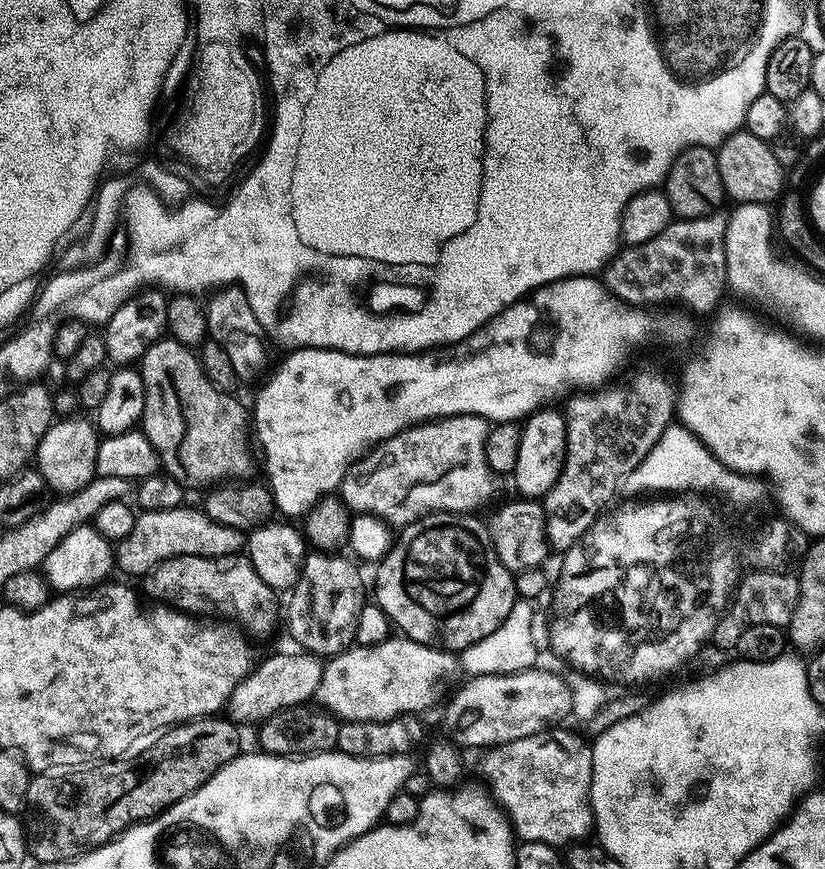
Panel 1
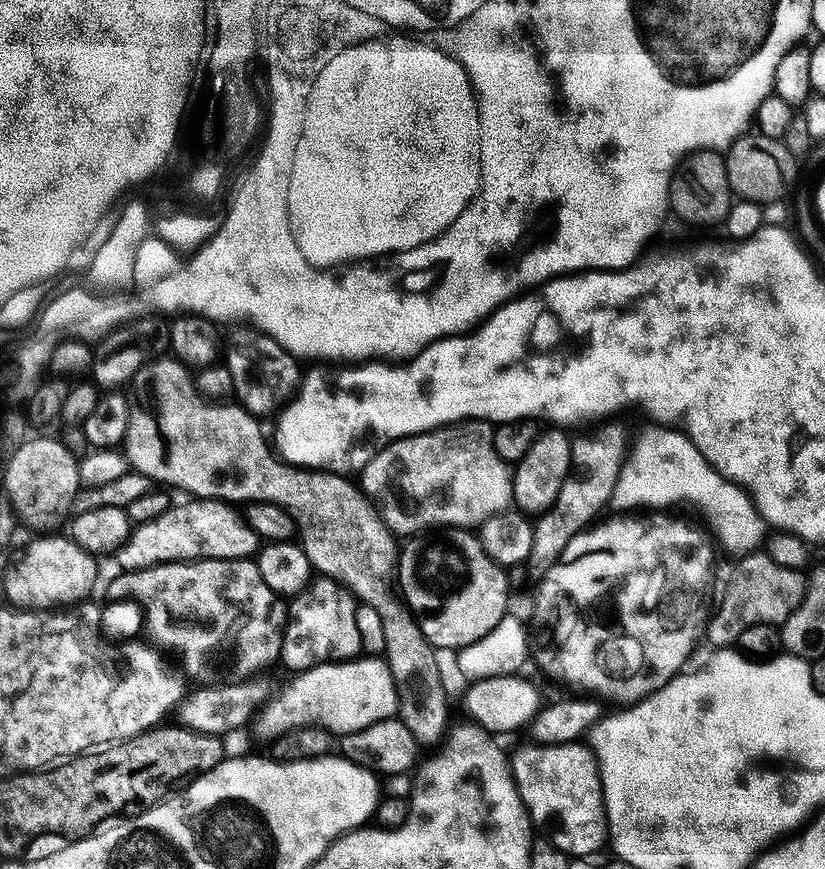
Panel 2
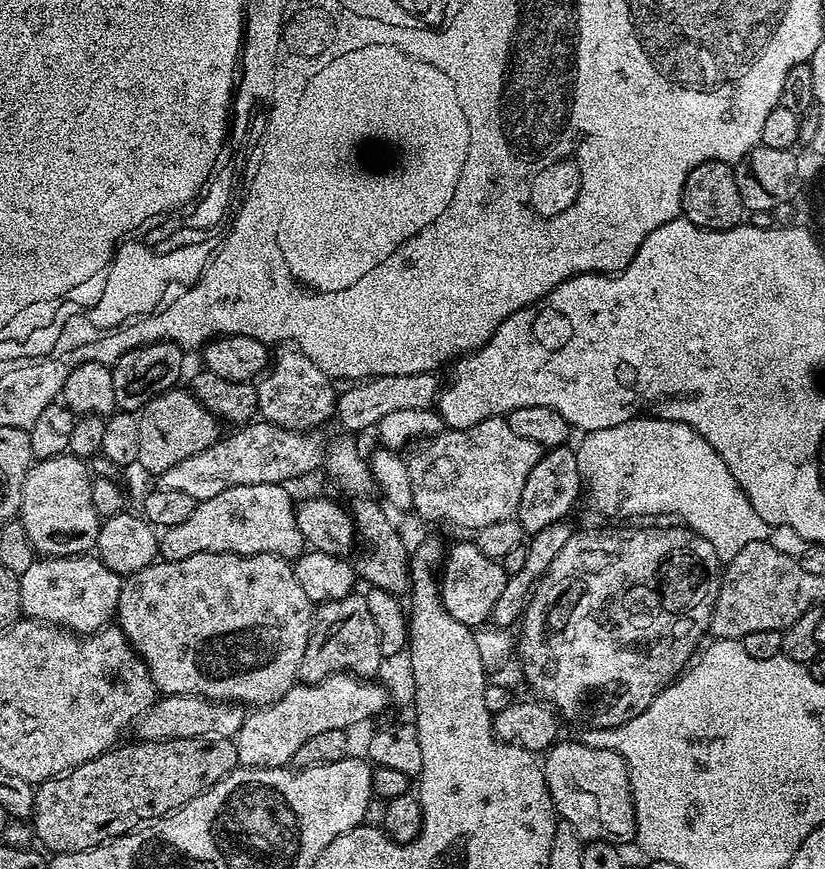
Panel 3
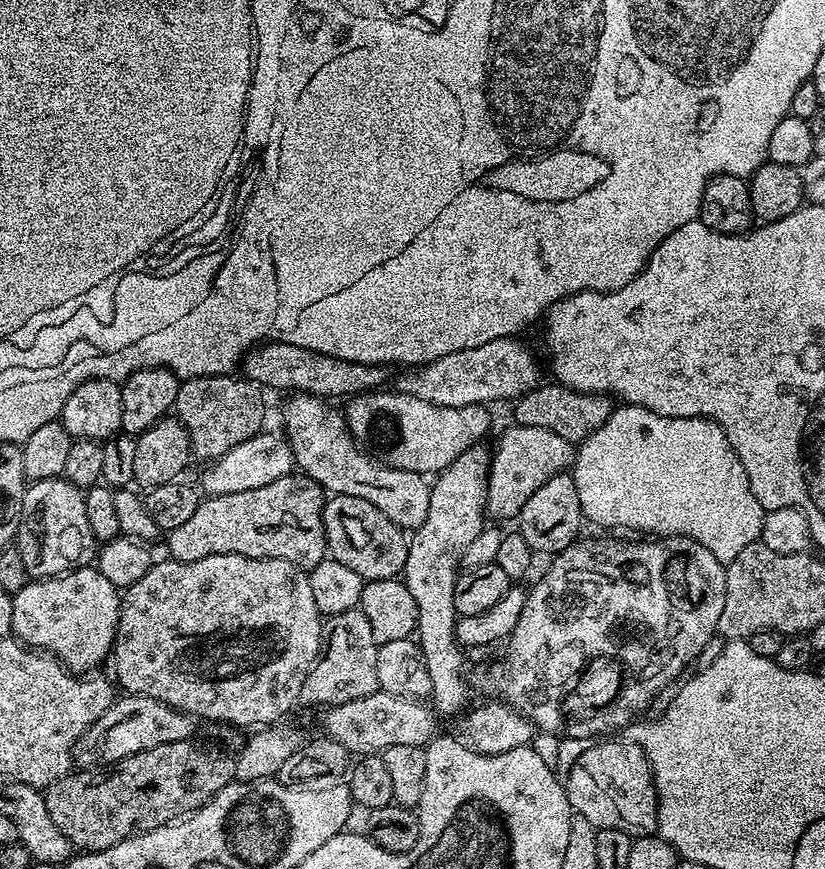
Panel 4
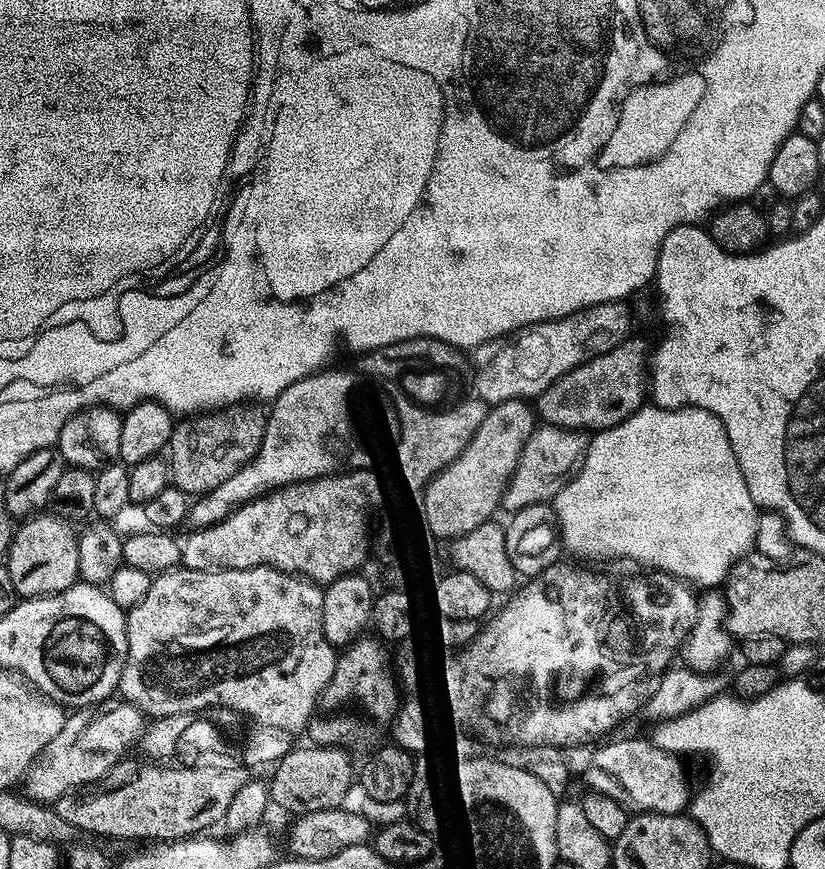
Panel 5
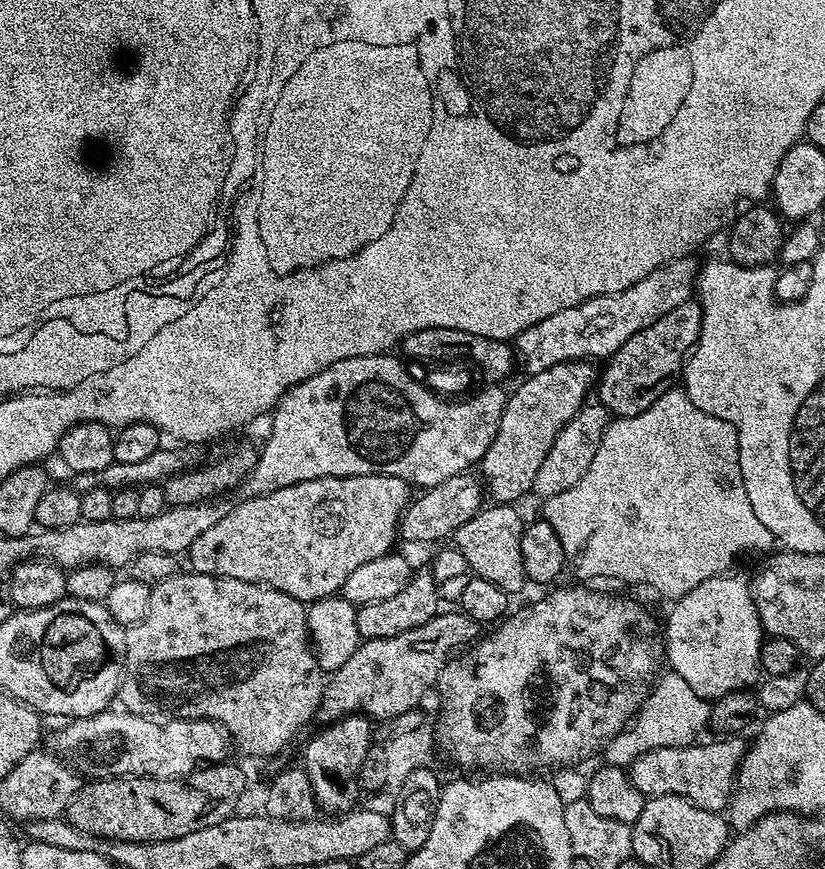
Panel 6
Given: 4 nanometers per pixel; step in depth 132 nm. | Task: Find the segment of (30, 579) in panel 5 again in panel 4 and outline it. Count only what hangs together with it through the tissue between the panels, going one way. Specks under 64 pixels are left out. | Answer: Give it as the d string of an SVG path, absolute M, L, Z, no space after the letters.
M65 478L33 480L25 487L14 547L22 556L22 563L29 577L51 580L53 576L64 576L67 572L75 572L76 569L91 565L95 561L98 555L98 541L91 532L86 516L86 504L85 493Z

